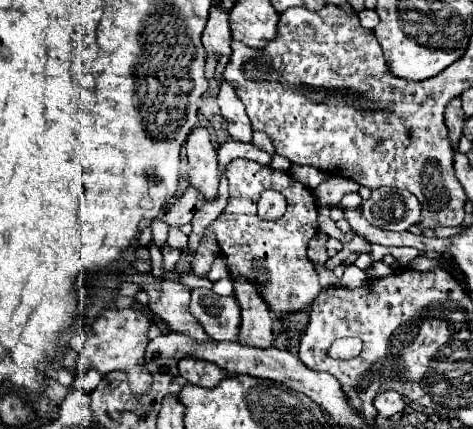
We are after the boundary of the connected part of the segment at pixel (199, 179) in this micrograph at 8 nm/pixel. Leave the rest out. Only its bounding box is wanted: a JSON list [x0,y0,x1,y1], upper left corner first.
[186,126,218,200]

